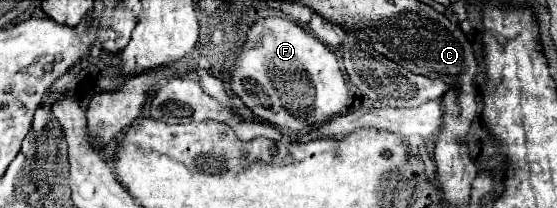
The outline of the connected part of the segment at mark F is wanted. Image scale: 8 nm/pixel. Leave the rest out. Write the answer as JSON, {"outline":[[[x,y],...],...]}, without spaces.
{"outline":[[[281,17],[257,19],[251,25],[247,41],[229,67],[229,73],[231,93],[239,97],[257,119],[285,133],[307,131],[329,121],[343,113],[351,97],[335,53],[311,33]]]}

